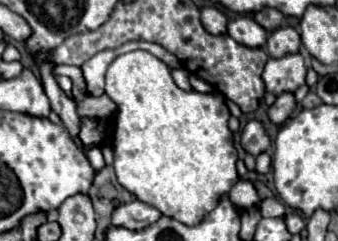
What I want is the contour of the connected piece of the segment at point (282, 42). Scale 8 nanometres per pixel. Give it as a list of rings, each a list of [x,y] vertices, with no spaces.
[[[283,26],[267,36],[267,54],[271,58],[283,58],[285,54],[295,54],[301,48],[301,38],[295,28]]]

